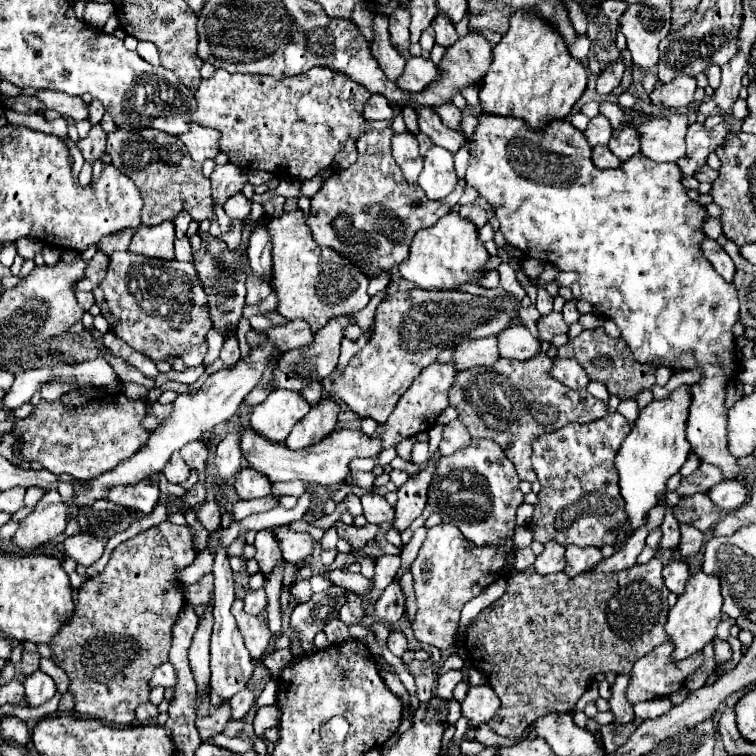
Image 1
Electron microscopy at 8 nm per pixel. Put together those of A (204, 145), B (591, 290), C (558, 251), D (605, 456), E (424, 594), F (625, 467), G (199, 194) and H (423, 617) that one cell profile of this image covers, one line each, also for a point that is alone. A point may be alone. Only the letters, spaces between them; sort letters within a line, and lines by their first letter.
A
B C
D
E H
F
G

